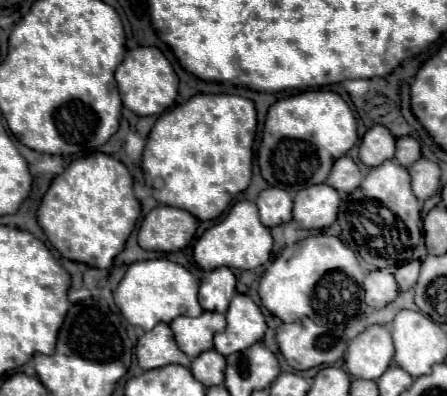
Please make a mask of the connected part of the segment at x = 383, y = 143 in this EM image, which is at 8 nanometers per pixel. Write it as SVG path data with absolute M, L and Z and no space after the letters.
M372 126L364 136L362 136L362 140L360 140L360 160L362 160L362 164L366 164L366 166L380 166L384 160L390 160L390 158L394 158L394 136L390 134L390 130L388 128L384 128L384 126Z

